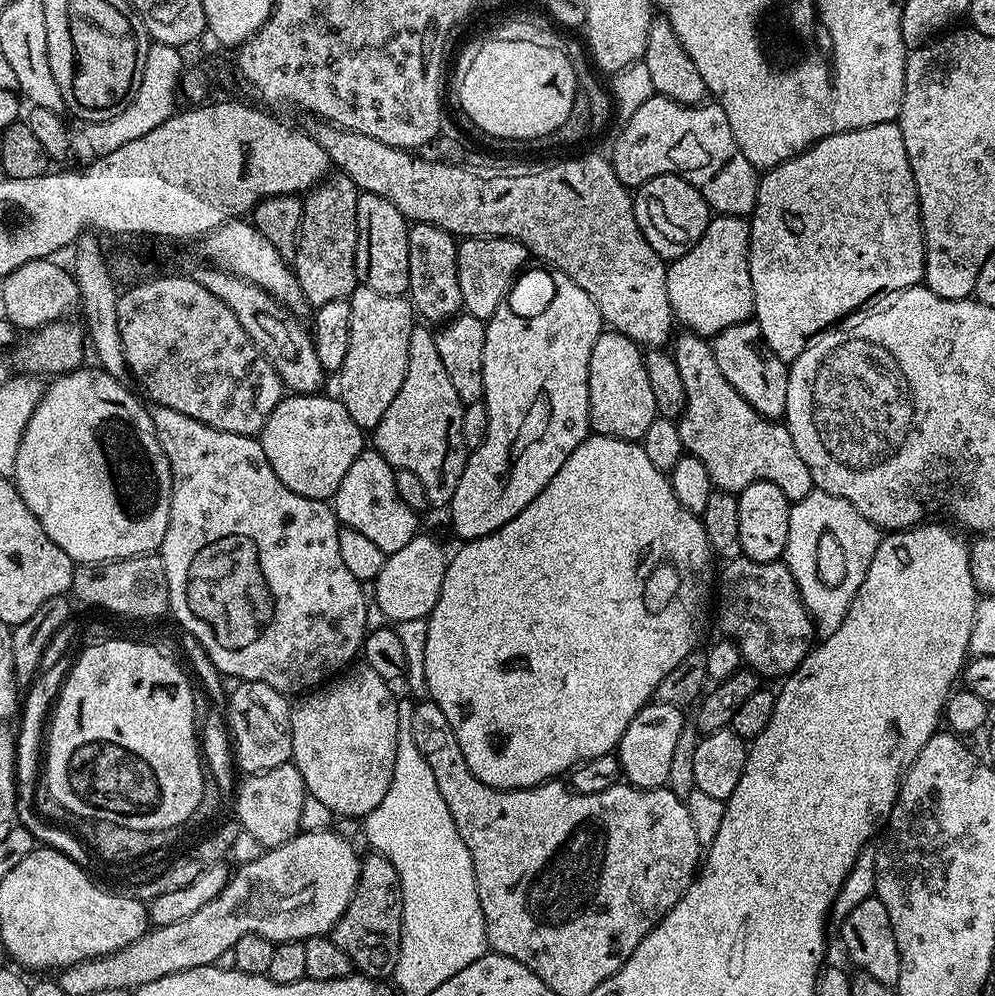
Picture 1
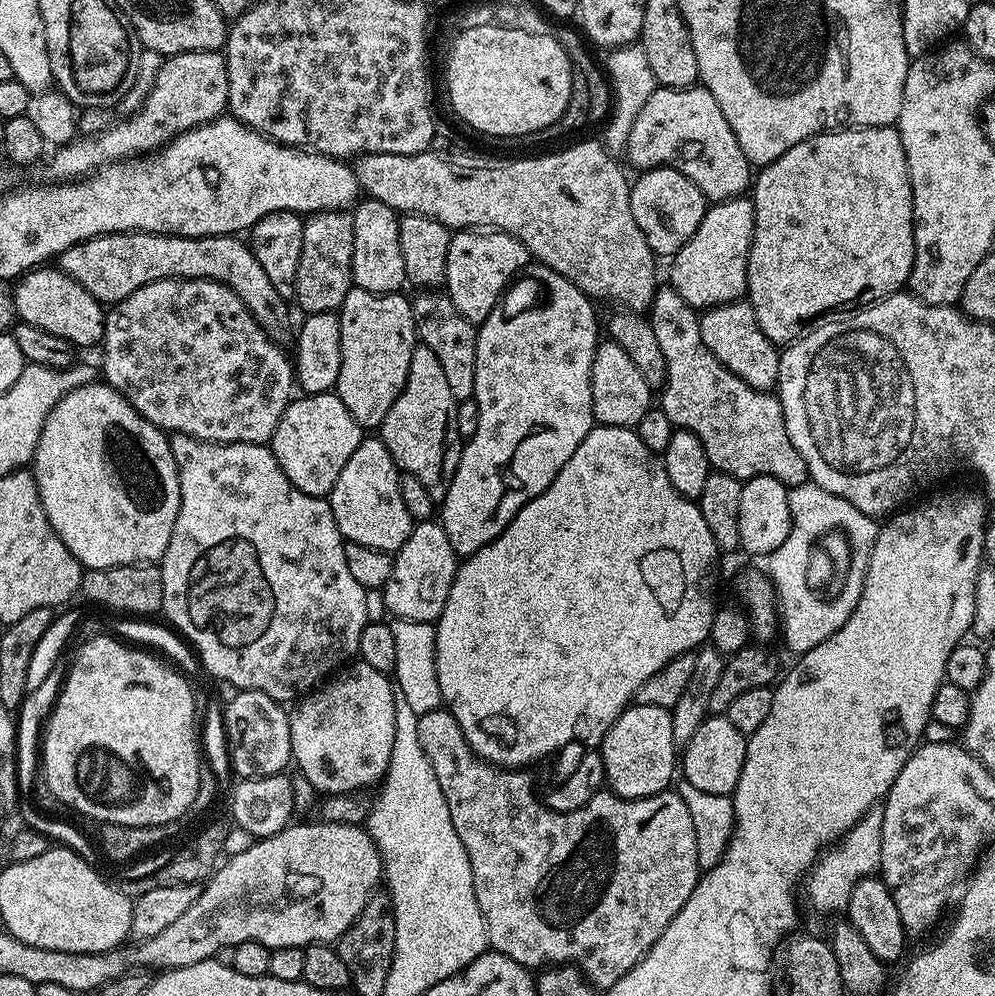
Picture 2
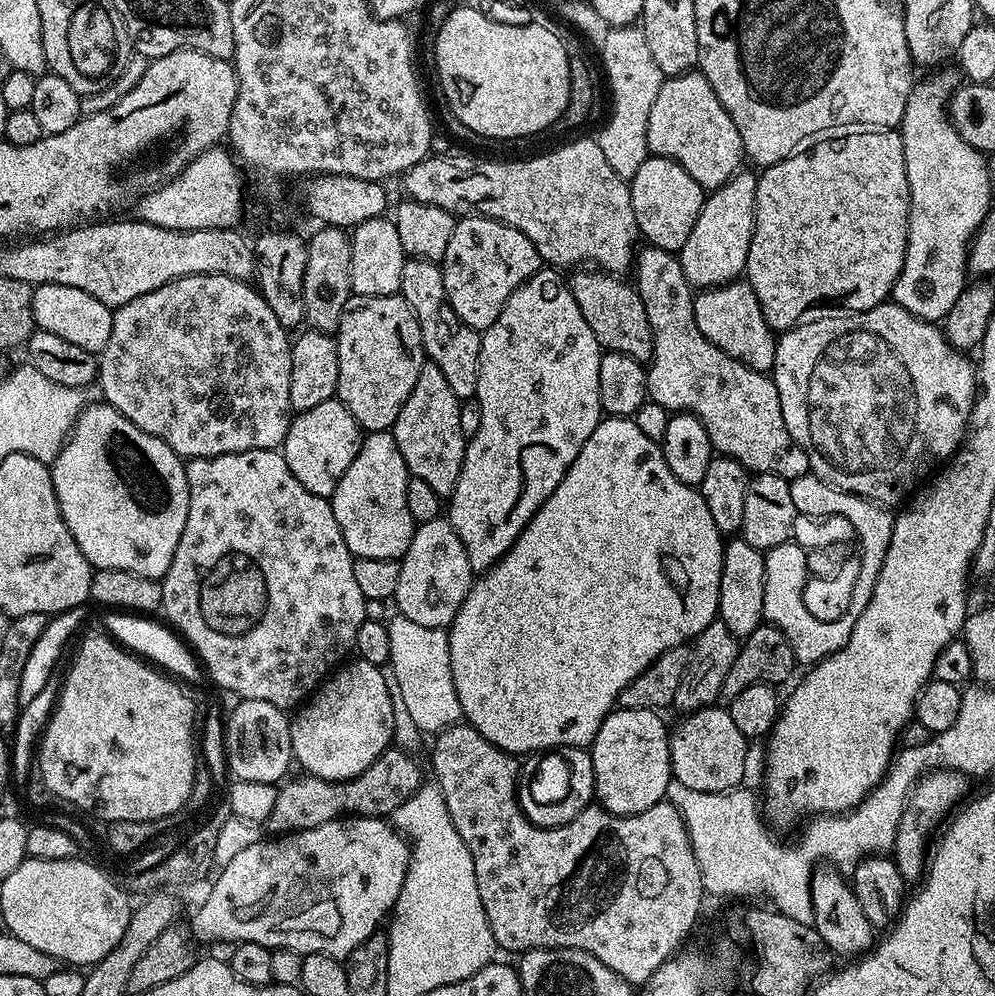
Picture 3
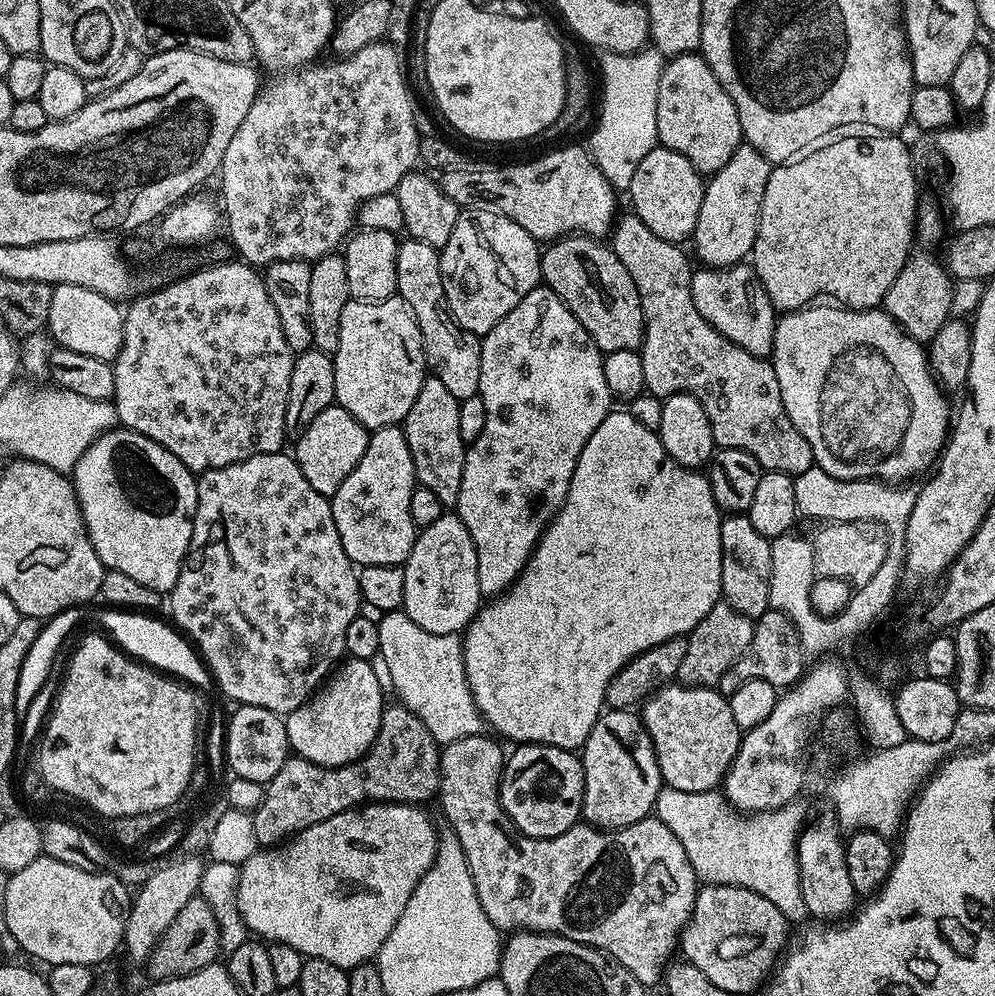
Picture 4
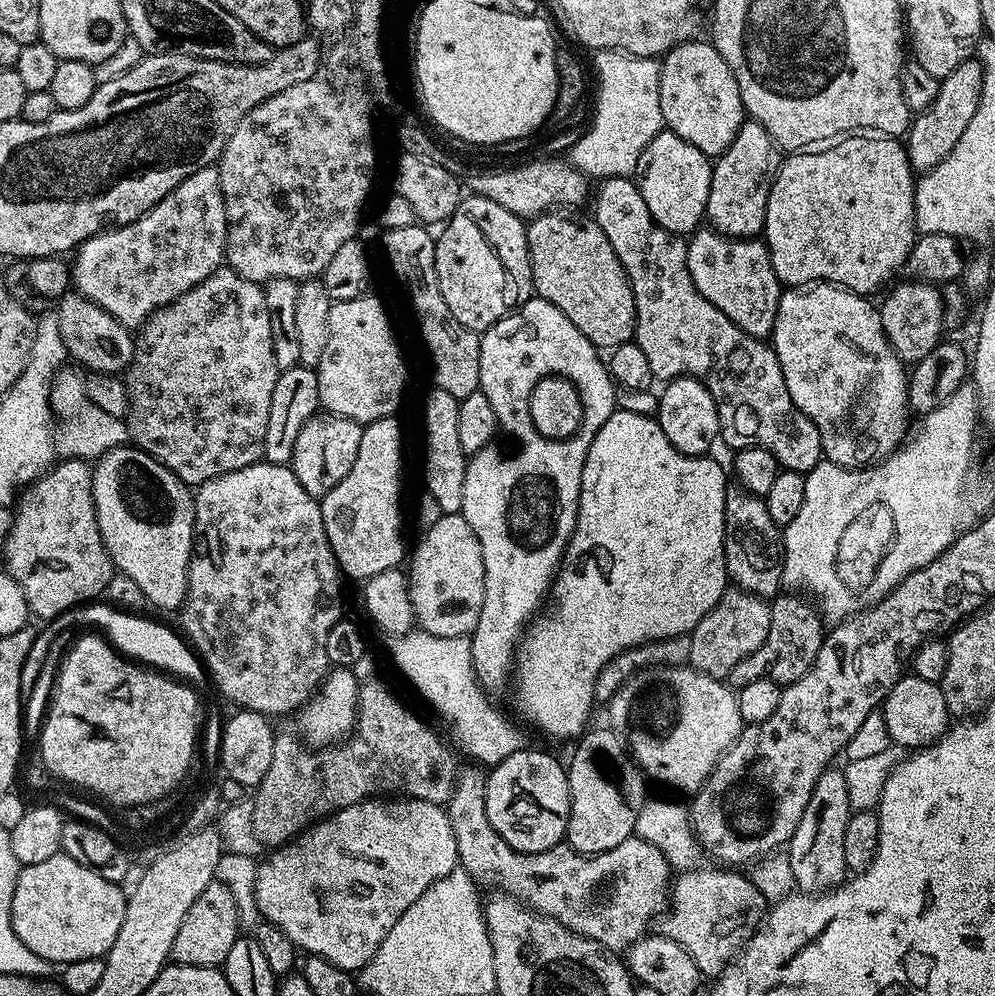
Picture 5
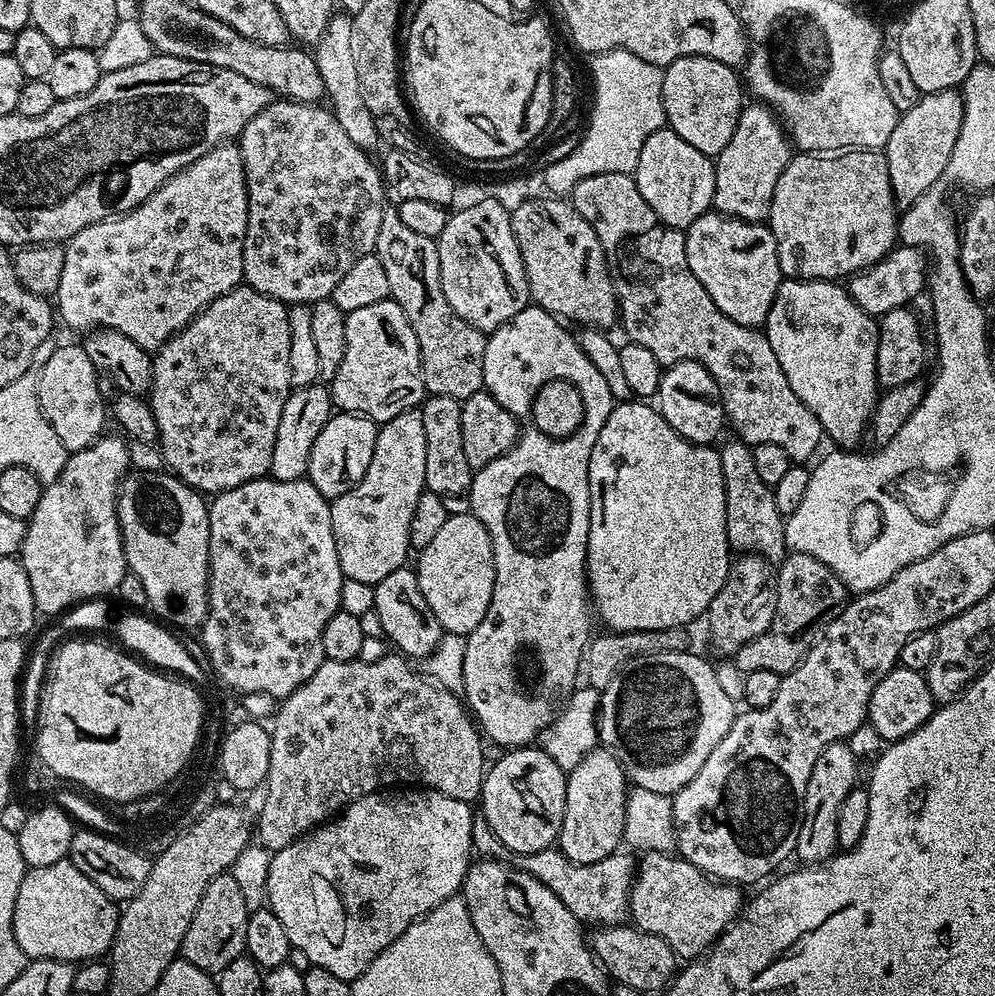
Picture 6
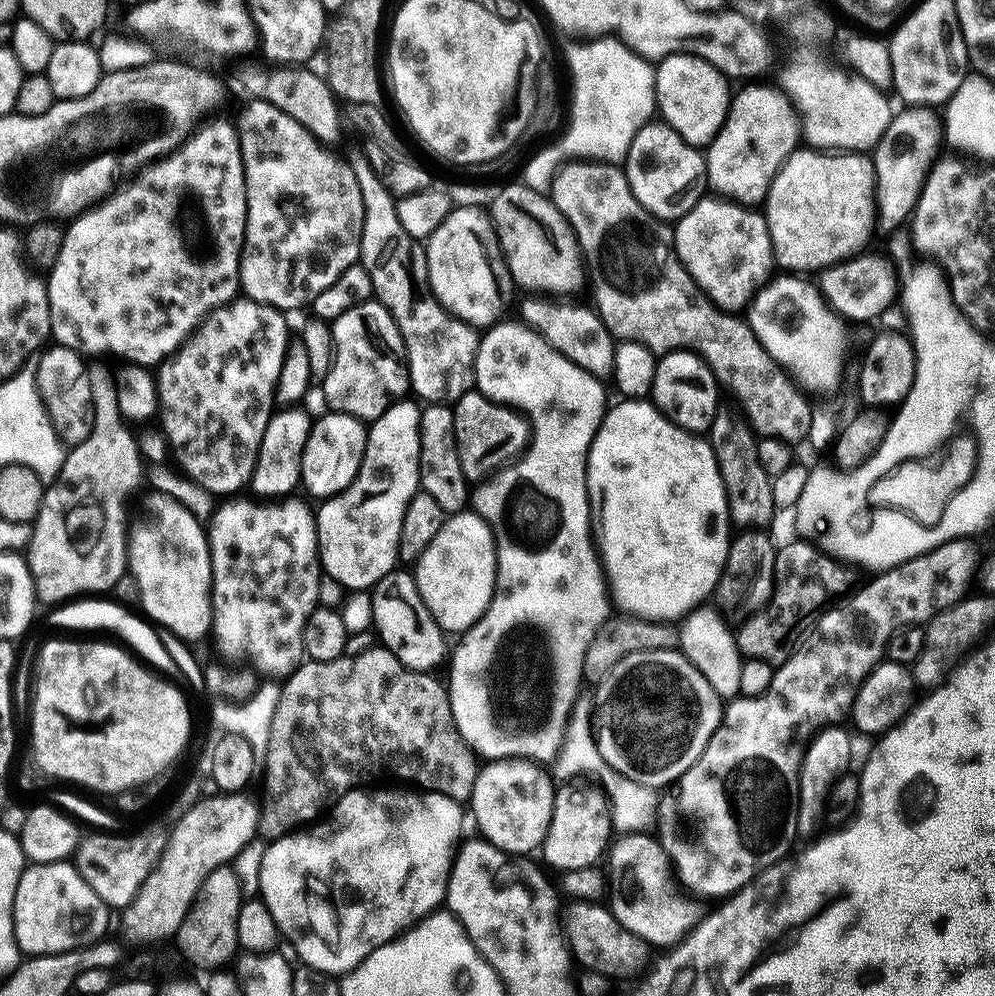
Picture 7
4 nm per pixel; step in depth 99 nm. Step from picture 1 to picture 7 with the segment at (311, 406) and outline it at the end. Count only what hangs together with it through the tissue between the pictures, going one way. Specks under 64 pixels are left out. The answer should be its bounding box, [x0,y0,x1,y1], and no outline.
[300,411,368,498]

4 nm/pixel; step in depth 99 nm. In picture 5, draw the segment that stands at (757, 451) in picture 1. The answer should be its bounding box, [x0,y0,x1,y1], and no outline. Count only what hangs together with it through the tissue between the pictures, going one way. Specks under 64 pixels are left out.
[594,176,824,473]

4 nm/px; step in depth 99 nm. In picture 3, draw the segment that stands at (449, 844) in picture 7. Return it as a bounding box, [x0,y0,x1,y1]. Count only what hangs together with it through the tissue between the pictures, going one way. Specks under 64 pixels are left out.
[190,816,410,961]

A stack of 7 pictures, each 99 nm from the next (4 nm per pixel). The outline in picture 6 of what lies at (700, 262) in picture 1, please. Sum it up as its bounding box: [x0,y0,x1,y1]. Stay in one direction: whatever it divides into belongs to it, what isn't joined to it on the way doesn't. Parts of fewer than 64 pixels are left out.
[712,102,790,221]

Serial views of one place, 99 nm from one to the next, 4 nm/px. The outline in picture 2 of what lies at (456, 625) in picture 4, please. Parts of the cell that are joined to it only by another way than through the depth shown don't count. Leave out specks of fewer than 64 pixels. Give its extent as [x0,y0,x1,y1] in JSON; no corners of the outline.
[384,519,458,624]

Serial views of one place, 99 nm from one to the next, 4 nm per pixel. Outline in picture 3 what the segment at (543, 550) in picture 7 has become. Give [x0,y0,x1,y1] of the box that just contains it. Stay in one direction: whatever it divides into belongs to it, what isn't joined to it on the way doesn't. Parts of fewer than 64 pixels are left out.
[446,267,602,573]

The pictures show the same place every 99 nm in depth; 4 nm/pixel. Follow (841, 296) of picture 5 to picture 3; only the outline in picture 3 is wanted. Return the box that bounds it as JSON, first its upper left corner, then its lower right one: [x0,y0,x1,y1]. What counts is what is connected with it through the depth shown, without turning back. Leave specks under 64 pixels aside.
[770,302,978,506]

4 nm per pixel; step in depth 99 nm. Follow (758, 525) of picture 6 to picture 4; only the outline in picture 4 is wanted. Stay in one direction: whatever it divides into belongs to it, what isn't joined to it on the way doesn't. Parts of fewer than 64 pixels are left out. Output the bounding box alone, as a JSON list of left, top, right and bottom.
[720,514,774,618]

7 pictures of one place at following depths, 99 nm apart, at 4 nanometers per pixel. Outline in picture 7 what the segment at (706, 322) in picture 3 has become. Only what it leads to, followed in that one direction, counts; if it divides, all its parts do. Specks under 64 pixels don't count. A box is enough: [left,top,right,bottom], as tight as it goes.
[674,198,773,314]

